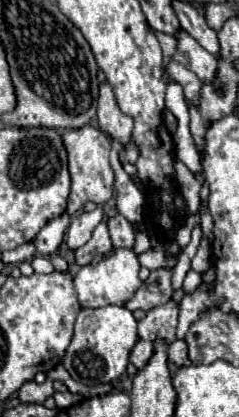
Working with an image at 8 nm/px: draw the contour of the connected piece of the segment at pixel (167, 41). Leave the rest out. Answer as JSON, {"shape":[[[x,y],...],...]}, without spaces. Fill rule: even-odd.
{"shape":[[[149,26],[149,30],[157,36],[157,40],[161,42],[161,48],[163,48],[163,82],[167,84],[169,82],[169,74],[167,74],[167,66],[169,66],[169,62],[171,62],[171,58],[175,53],[175,38],[173,36],[169,36],[169,34],[163,34],[163,32],[157,32],[157,30],[153,30],[151,26]]]}

